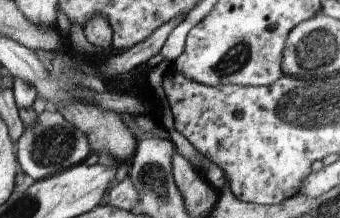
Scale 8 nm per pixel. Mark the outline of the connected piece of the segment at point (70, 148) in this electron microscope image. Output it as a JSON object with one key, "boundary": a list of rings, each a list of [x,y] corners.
{"boundary":[[[48,109],[37,116],[34,124],[25,126],[17,142],[20,168],[35,181],[59,175],[84,162],[90,154],[87,133],[76,128],[76,125],[68,121],[67,117],[62,116],[60,111]]]}

